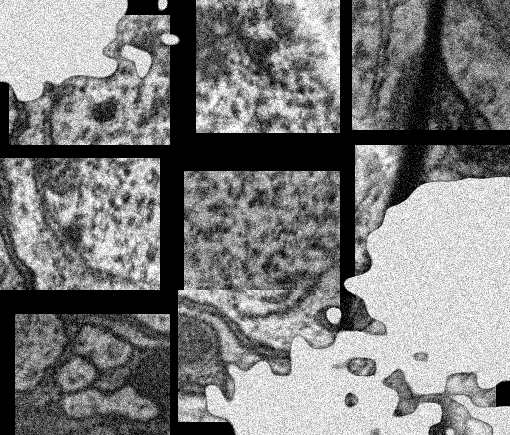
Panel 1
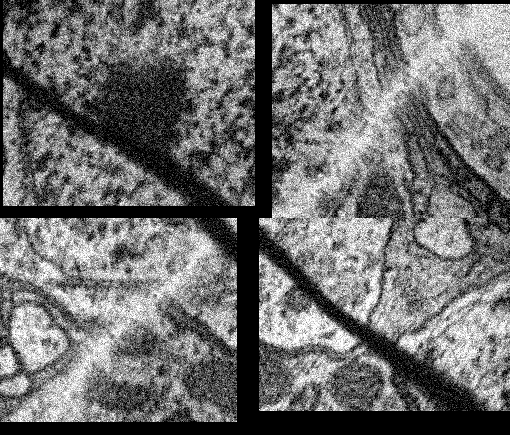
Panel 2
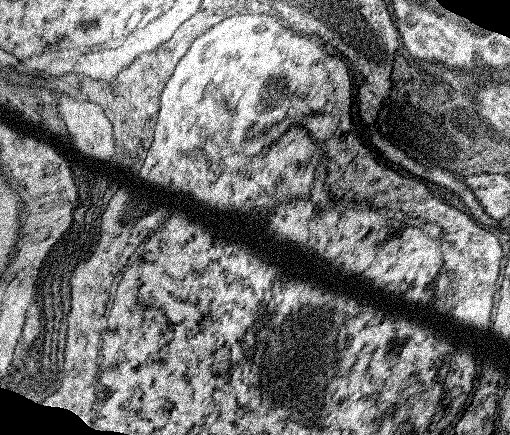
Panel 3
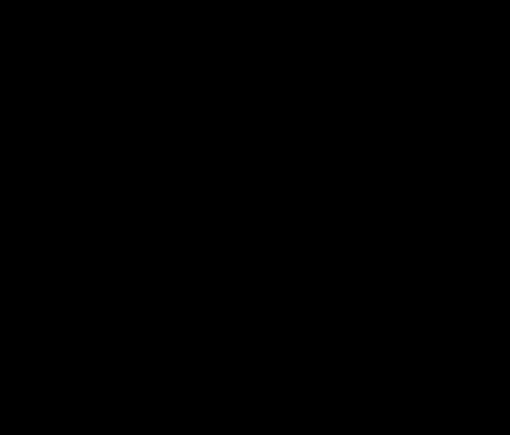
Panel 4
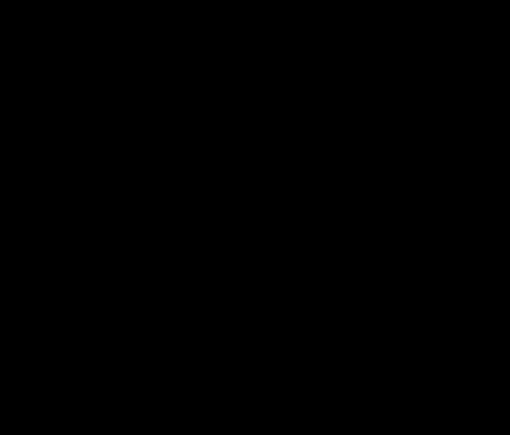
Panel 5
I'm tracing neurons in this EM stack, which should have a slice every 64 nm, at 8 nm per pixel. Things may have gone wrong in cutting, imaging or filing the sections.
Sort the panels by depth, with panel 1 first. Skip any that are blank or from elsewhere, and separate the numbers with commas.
1, 3, 2

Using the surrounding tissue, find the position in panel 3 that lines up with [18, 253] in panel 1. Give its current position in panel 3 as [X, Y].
[489, 287]

